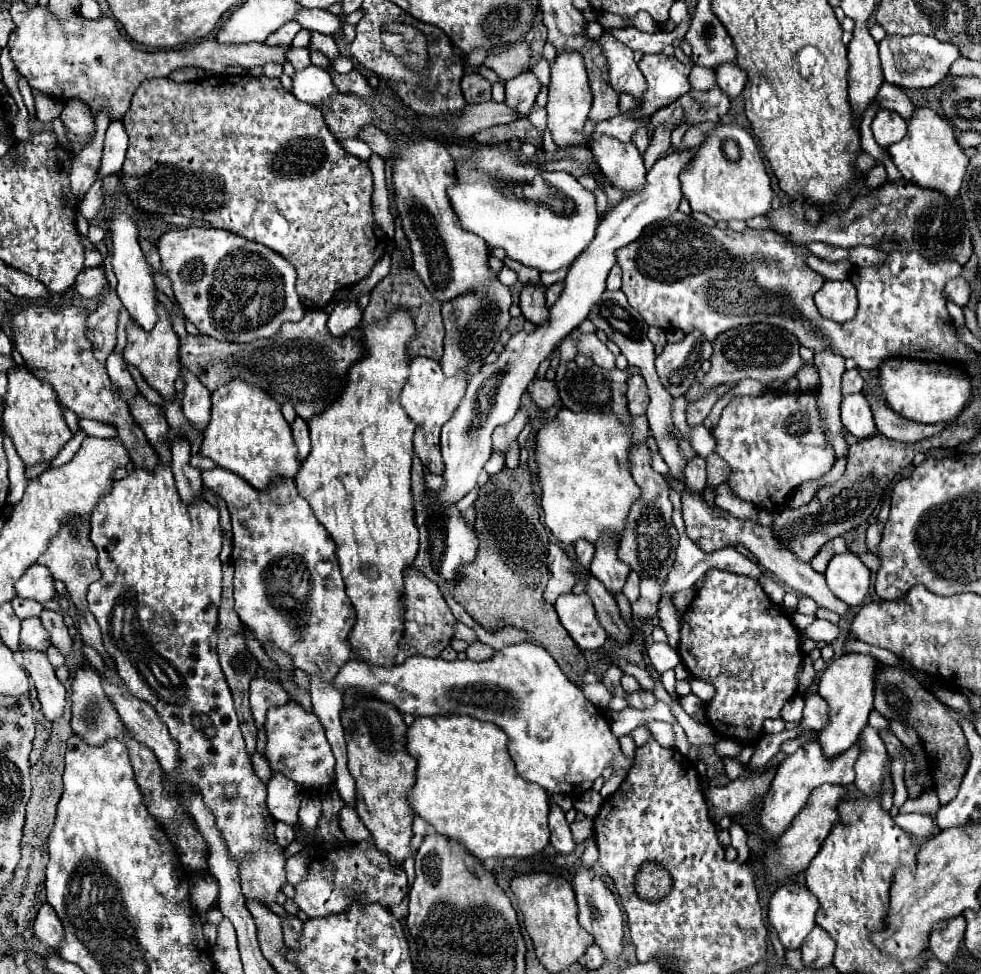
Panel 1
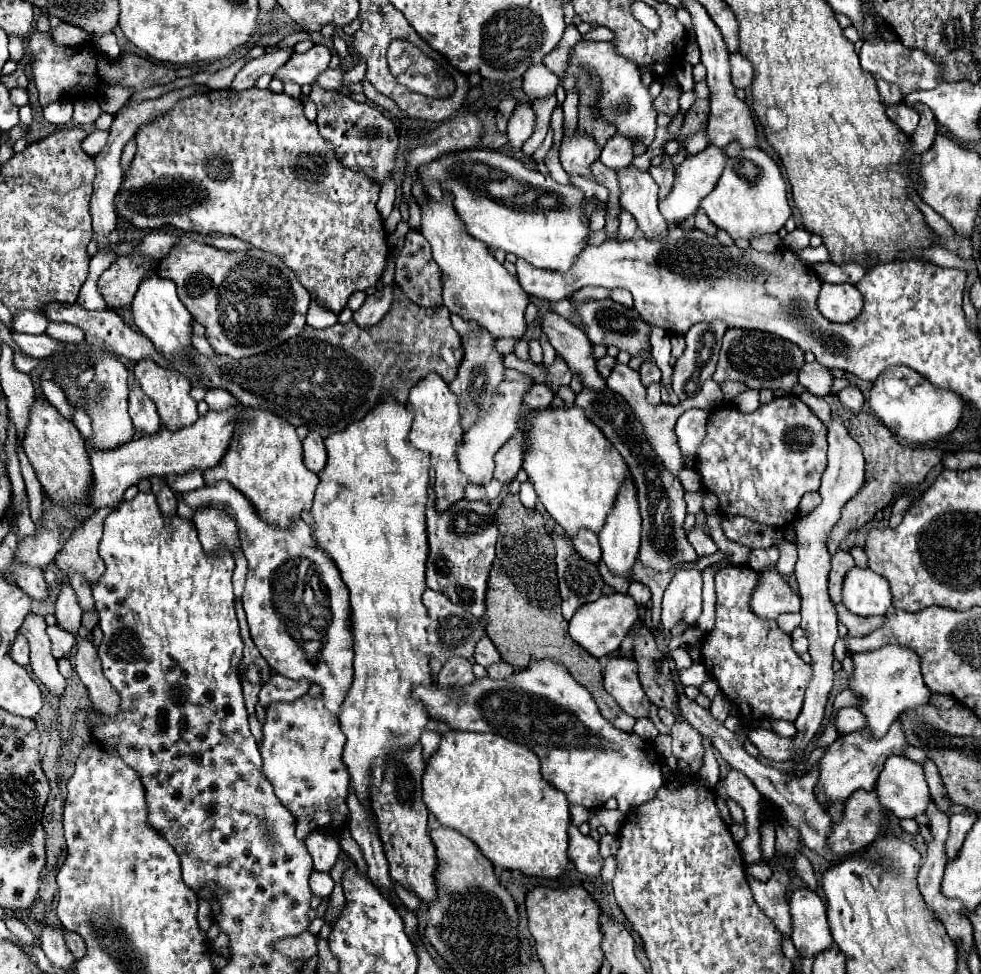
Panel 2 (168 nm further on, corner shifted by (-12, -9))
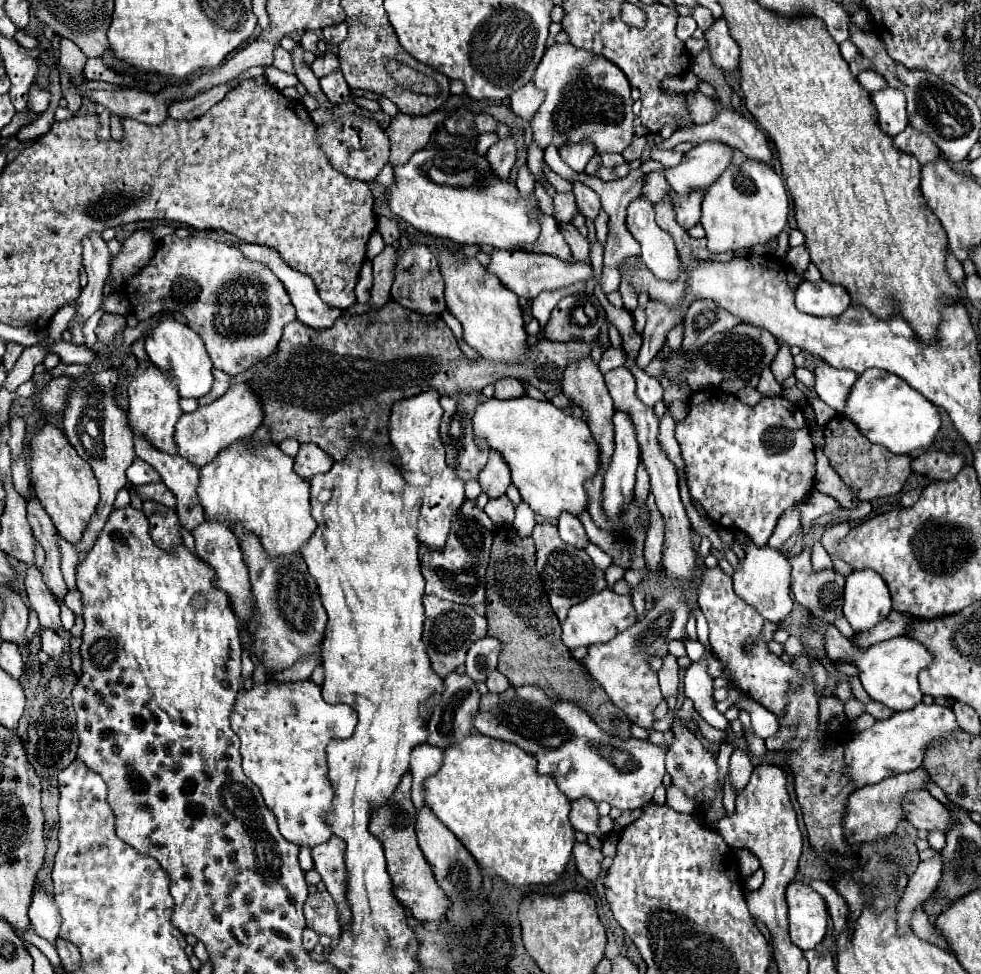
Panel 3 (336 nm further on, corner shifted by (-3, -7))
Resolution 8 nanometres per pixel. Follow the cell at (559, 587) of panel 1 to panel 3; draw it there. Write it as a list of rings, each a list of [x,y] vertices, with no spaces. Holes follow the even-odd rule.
[[[550,522],[536,524],[536,528],[532,532],[532,538],[534,538],[534,544],[536,544],[536,552],[538,552],[536,570],[538,570],[538,574],[544,582],[544,588],[548,592],[550,606],[554,608],[554,614],[558,616],[560,622],[564,622],[568,610],[574,604],[584,602],[592,594],[606,588],[604,572],[592,564],[590,556],[584,550],[578,550],[578,548],[568,546],[566,542],[562,542],[560,536],[558,536],[558,528]]]

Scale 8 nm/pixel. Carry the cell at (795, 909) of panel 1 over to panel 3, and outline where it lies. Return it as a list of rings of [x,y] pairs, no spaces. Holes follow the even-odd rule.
[[[792,882],[786,888],[790,940],[802,948],[816,948],[828,926],[828,910],[824,898],[804,882]]]

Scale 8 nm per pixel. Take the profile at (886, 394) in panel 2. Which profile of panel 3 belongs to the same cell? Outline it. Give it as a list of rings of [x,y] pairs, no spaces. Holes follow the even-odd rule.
[[[874,368],[858,376],[846,400],[844,416],[848,416],[870,442],[882,444],[894,454],[910,454],[914,450],[928,448],[942,424],[938,408],[916,392],[906,380],[892,372]]]

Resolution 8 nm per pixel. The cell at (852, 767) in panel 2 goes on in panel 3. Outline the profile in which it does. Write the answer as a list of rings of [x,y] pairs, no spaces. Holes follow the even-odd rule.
[[[920,702],[912,710],[896,712],[886,720],[878,720],[872,728],[850,736],[850,740],[844,744],[846,776],[850,778],[854,788],[864,788],[868,784],[882,782],[888,776],[912,772],[922,766],[924,750],[928,748],[928,744],[948,736],[956,728],[956,716],[948,706],[926,706],[924,702]]]

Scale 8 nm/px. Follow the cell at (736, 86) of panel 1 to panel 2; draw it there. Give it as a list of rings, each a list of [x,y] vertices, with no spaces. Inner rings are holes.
[[[729,54],[731,60],[731,82],[735,88],[749,88],[753,82],[753,68],[751,62],[741,54]]]

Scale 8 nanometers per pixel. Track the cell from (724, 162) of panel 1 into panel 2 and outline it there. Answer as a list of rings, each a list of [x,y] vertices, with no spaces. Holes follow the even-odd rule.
[[[759,148],[743,150],[739,158],[729,158],[711,194],[701,200],[703,212],[709,220],[725,230],[733,240],[757,238],[763,234],[777,234],[791,216],[787,202],[787,184],[779,166]]]

